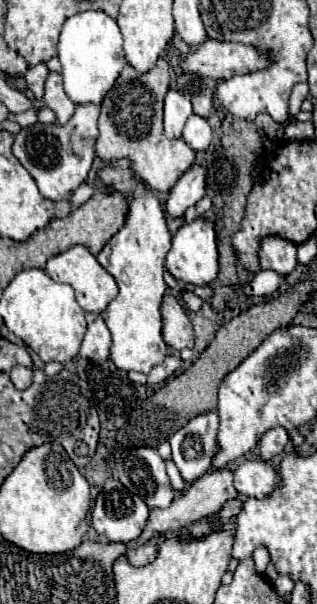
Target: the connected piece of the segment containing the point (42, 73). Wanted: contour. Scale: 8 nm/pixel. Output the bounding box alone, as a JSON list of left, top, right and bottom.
[25,63,49,99]

